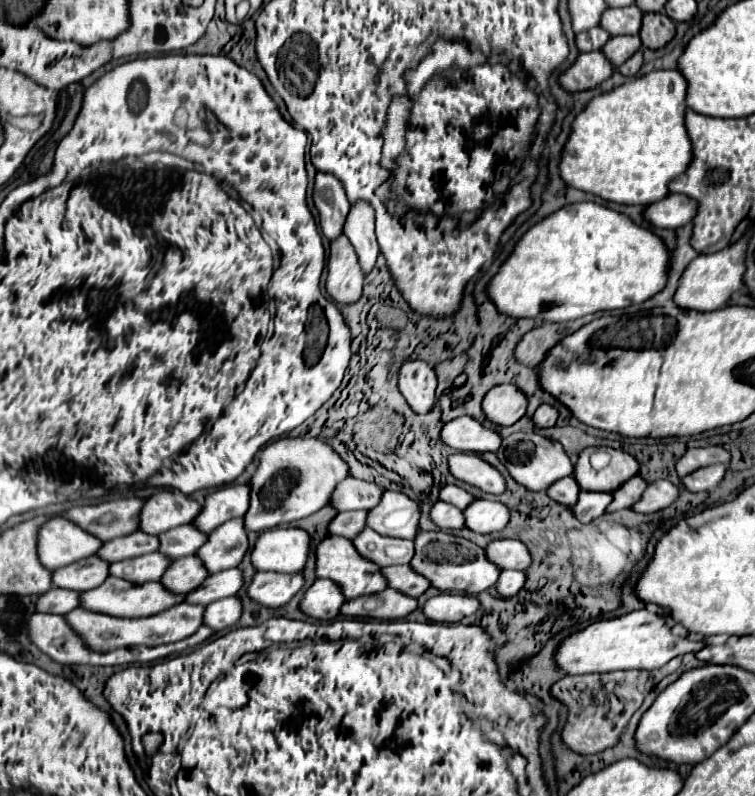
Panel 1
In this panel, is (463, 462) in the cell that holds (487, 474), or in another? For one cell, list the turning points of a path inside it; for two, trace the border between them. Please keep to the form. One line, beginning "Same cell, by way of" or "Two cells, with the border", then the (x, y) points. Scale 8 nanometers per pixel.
Same cell, by way of (475, 466)

